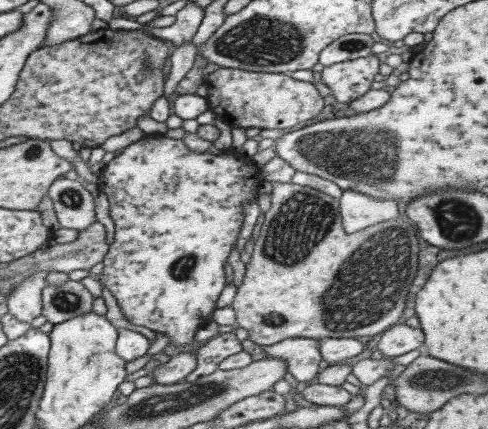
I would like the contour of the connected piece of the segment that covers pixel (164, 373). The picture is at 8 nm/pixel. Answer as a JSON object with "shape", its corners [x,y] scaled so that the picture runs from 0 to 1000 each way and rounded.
{"shape":[[[369,821],[359,830],[328,834],[320,855],[309,860],[316,895],[336,900],[375,888],[381,874],[402,860],[402,828]]]}

